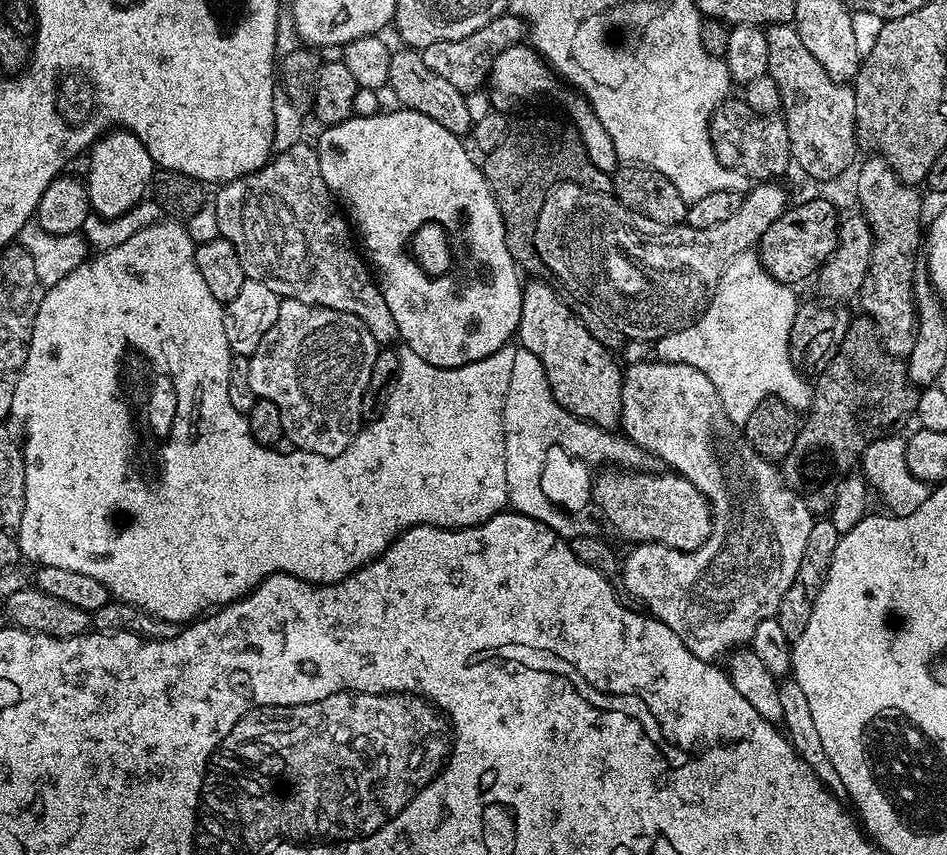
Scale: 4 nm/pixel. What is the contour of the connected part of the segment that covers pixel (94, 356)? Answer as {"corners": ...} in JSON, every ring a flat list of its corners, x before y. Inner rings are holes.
{"corners":[[164,218,146,226,146,230,138,230,138,234,134,234,134,238,126,238,122,246,96,252,94,258,89,258,80,267,70,270,70,274,66,274,62,282,45,291,32,327,26,362,14,390,11,411,18,419,24,420,22,428,25,433,38,428,39,424,50,424,46,464,52,464,52,472,24,472,24,480,36,480,36,488,52,488,52,508,24,508,30,512,24,512,20,522,40,522,44,516,56,516,62,522,54,538,46,546,38,548,38,556,31,561,33,565,62,566,62,570,78,570,80,574,90,574,90,578,98,578,98,582,106,586,109,597,121,600,123,604,133,604,159,620,183,625,203,617,209,610,219,610,226,604,233,604,235,600,256,589,266,577,279,572,311,584,336,584,383,554,407,528,419,524,429,524,435,528,473,528,509,507,506,494,504,407,506,390,510,390,510,370,514,367,515,347,505,346,494,354,461,368,430,366,430,362,418,358,414,350,407,346,401,347,400,369,396,379,392,381,388,399,385,400,380,415,361,427,350,446,342,450,342,454,323,456,299,450,276,452,280,450,259,444,254,439,250,434,247,415,234,410,234,405,230,402,228,383,233,355,230,342,226,342,224,305,218,302,218,298,214,298,214,294,210,294,206,281,194,262,195,253,196,244,190,238,187,227,183,223],[128,348,144,352,145,358,156,367,148,372,149,382,156,387,148,400,149,426,156,432,168,432,176,416,180,419,180,432,174,433,160,448,160,477,157,480,148,481,136,476,136,468,132,465,132,440,124,436,124,432,132,428,132,412,120,393,120,363,123,362],[168,384,172,384,177,391,176,400,170,402,172,406,164,406,166,402,162,402,170,399],[112,516,120,516,120,532,112,532]]}

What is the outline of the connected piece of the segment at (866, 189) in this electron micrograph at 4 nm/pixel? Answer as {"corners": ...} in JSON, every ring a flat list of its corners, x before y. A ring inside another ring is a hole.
{"corners":[[875,154,869,155,865,164,859,165,858,174,858,208,864,215,874,234,874,250,870,254,870,266,866,270,866,278,860,287,858,303,869,320,876,323,876,333,884,343,884,348,891,356,907,358,910,350,914,350,916,341,916,303,912,279,916,273,916,262,922,252,922,224,920,228,920,196,911,184,900,181,900,175,890,167,884,159]]}

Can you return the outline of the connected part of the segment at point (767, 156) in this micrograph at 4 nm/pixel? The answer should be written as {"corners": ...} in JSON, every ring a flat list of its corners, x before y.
{"corners":[[729,98,718,105,712,111,710,131,712,147,720,163,739,170,745,177,748,175,752,182,775,181,783,177,793,163,787,124,779,115,755,112,744,98]]}

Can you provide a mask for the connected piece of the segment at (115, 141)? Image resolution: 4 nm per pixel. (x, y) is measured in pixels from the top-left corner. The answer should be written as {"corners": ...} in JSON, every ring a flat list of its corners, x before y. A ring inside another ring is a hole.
{"corners":[[127,130,105,132,87,153,88,176,86,183,91,211,95,215,113,220,116,216,126,214,134,205,145,199,152,183,154,165,150,158,150,150,142,146,142,142]]}

